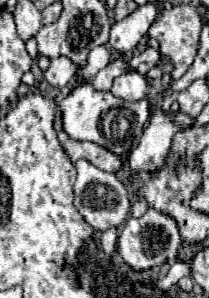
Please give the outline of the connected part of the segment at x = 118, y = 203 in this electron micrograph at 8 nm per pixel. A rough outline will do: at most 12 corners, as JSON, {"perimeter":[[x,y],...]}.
{"perimeter":[[77,160],[75,208],[95,228],[119,228],[123,182]]}

